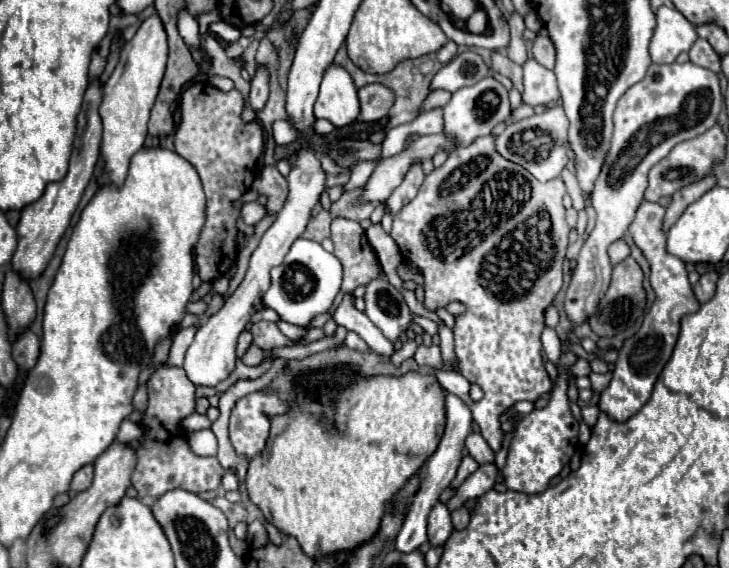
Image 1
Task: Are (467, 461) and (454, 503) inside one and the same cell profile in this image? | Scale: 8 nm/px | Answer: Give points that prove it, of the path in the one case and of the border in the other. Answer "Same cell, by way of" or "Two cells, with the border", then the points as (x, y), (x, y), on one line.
Two cells, with the border (455, 490), (472, 473), (478, 470), (480, 464)

